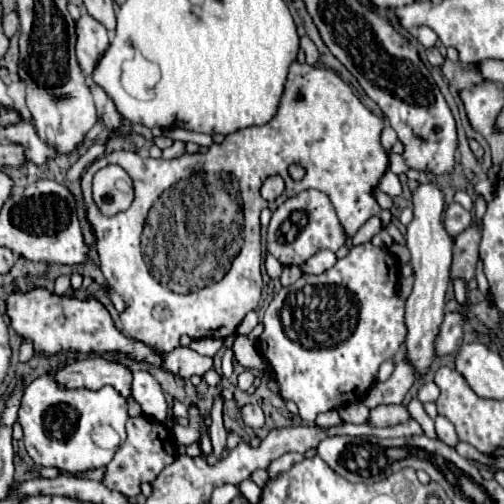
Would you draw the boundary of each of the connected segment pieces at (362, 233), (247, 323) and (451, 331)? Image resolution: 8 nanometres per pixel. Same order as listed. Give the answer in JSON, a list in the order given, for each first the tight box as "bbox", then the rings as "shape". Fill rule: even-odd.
[{"bbox":[353,215,383,245],"shape":[[[373,215],[373,217],[369,217],[367,221],[365,221],[365,225],[353,235],[353,245],[361,245],[361,243],[367,243],[373,235],[377,235],[379,231],[383,229],[383,223],[381,223],[381,219],[379,219],[379,215]]]},{"bbox":[237,311,257,335],"shape":[[[249,311],[249,313],[245,315],[245,319],[239,323],[237,333],[239,333],[239,335],[249,335],[255,325],[257,325],[257,313],[255,313],[255,311]]]},{"bbox":[437,311,465,355],"shape":[[[447,311],[439,337],[437,337],[437,355],[447,355],[453,353],[463,337],[465,331],[465,321],[463,321],[463,313],[457,311]]]}]

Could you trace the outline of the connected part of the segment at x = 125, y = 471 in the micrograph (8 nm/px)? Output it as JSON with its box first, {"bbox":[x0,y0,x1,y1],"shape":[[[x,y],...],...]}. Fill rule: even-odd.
{"bbox":[103,415,177,499],"shape":[[[139,415],[139,417],[129,417],[127,421],[127,441],[117,449],[115,457],[111,463],[105,467],[103,475],[103,485],[111,491],[119,491],[121,495],[127,495],[127,499],[137,497],[141,493],[141,483],[153,483],[155,477],[167,463],[173,463],[177,457],[175,451],[175,437],[173,431],[165,425],[159,423],[153,417]],[[145,475],[145,477],[143,477]]]}

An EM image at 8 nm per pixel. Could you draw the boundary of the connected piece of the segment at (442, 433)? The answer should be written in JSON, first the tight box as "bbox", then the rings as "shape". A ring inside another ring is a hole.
{"bbox":[435,415,457,447],"shape":[[[437,415],[435,417],[435,429],[437,429],[437,435],[439,435],[439,439],[443,441],[443,443],[447,443],[449,447],[455,447],[457,445],[457,433],[455,433],[455,427],[453,427],[453,423],[447,419],[447,417],[443,417],[443,415]]]}

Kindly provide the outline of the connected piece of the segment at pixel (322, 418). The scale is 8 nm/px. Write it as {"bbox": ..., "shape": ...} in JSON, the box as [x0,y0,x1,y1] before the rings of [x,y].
{"bbox":[315,409,342,427],"shape":[[[333,409],[319,414],[315,422],[321,427],[328,427],[340,424],[342,422],[342,419],[339,417],[337,410]]]}

